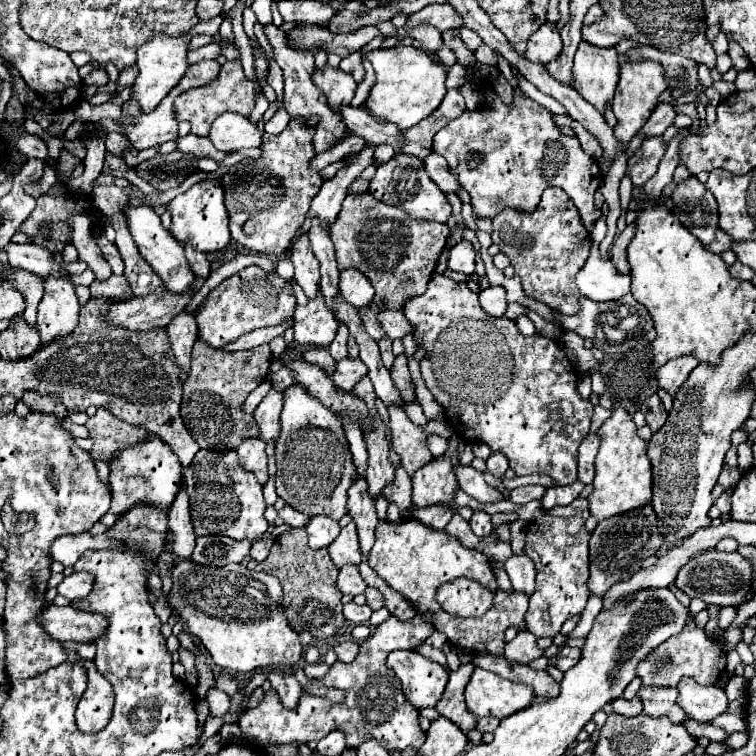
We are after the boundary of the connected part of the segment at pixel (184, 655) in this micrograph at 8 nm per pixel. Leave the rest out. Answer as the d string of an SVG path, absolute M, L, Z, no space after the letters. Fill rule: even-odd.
M182 647L178 649L178 653L179 662L184 666L185 670L187 672L196 672L195 656Z

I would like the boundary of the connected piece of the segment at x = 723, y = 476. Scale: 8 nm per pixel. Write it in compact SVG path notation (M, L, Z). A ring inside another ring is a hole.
M724 467L722 473L720 473L720 477L718 477L718 483L724 487L726 493L730 493L730 491L734 491L734 487L738 485L740 477L742 477L742 473L740 473L738 469L728 469L728 467Z

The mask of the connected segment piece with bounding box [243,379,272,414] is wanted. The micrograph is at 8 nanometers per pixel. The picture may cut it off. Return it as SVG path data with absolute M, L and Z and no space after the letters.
M267 379L264 380L254 391L248 395L243 405L243 411L247 414L253 414L254 410L261 403L265 395L267 395L271 387L271 381Z

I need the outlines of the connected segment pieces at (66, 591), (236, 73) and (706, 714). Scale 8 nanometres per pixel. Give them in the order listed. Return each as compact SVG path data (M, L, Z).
M84 571L82 573L72 573L72 575L64 577L64 581L56 587L56 591L62 597L74 601L74 599L86 597L92 589L92 583L94 583L94 577L90 573L84 573Z
M240 59L236 61L224 61L222 67L220 67L220 73L214 81L210 81L208 85L204 87L198 87L198 89L190 89L186 91L184 95L180 95L176 99L176 113L178 113L178 121L188 121L192 125L192 133L194 135L208 135L208 129L210 129L210 123L226 113L226 111L234 111L234 113L240 113L244 117L250 115L250 111L254 109L256 105L256 97L258 97L258 89L256 89L256 81L248 79L242 71L242 63Z
M692 677L678 683L678 707L688 713L688 717L708 723L716 715L722 715L728 707L728 699L718 685L698 685Z

